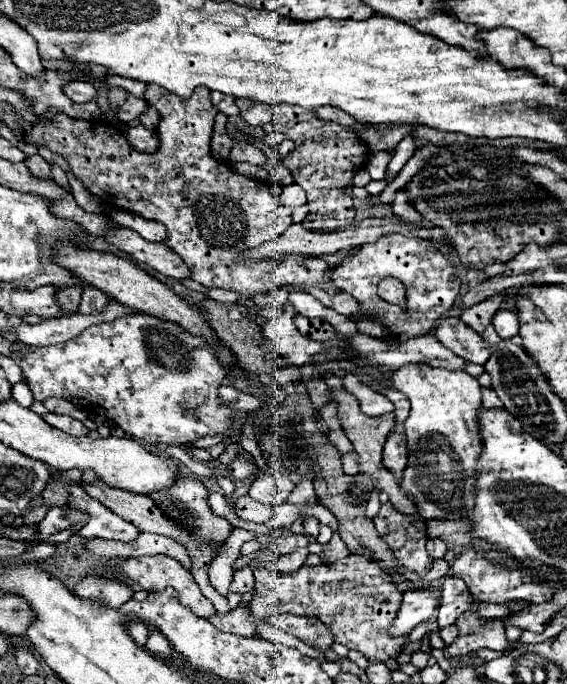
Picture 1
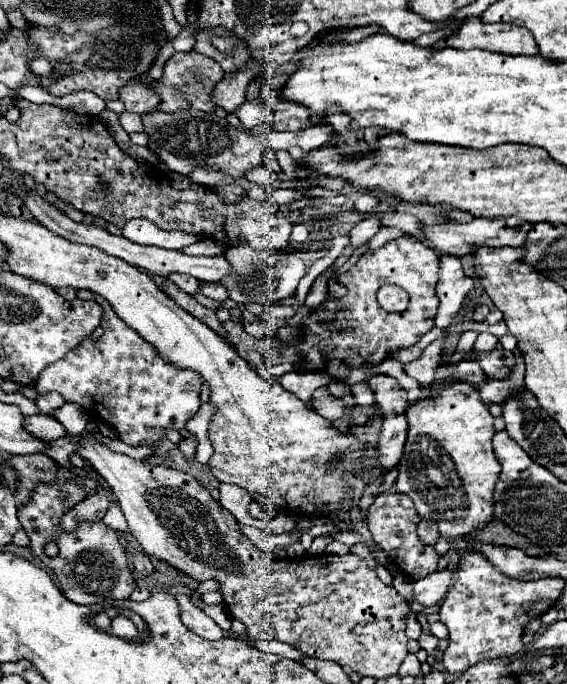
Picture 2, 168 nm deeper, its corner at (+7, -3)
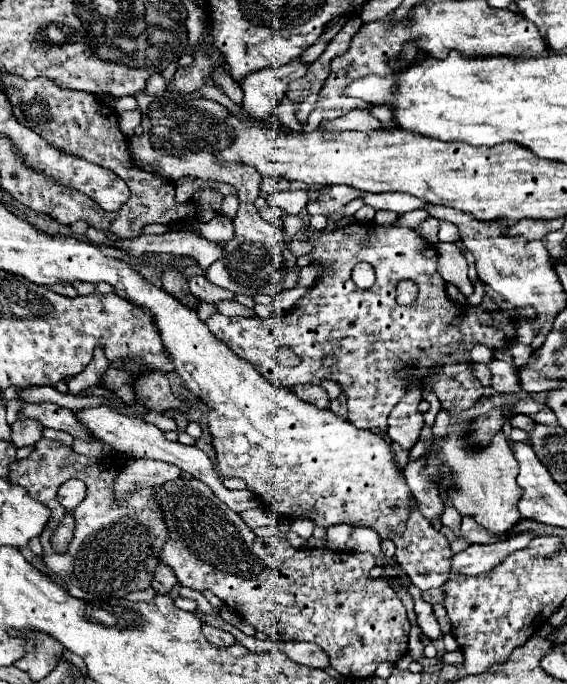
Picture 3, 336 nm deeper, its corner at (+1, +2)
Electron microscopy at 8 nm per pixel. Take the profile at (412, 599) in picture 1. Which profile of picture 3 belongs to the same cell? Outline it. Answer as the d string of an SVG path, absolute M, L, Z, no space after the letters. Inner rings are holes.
M524 531L524 533L510 533L508 539L492 545L470 545L468 549L454 555L450 573L466 573L466 575L486 573L498 563L502 563L514 551L526 549L532 539L534 535Z

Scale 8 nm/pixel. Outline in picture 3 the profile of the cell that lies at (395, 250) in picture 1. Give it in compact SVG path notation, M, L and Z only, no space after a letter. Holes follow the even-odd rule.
M358 227L354 233L342 235L342 229L334 231L312 231L306 229L306 235L314 239L312 249L312 263L316 265L328 265L334 263L328 273L322 273L314 287L294 303L288 311L276 311L270 319L260 317L224 317L220 313L214 313L208 317L206 325L210 333L226 343L232 353L248 363L254 363L254 367L260 371L260 375L274 383L280 389L290 389L298 383L308 383L310 379L330 379L338 383L346 395L348 403L348 421L366 431L376 431L380 435L386 435L386 419L390 411L400 403L400 399L406 393L406 387L412 383L412 379L426 379L430 381L428 389L440 399L442 409L448 413L460 413L468 407L472 407L476 401L484 397L484 387L478 381L476 375L472 375L472 357L468 355L474 345L486 345L490 349L506 349L510 347L510 341L516 341L516 319L512 319L504 311L484 311L482 307L474 307L468 304L456 305L446 295L446 281L436 271L436 247L428 243L424 237L420 237L414 229L406 227ZM366 261L376 271L376 283L370 289L360 289L352 283L352 269L356 263ZM404 279L412 279L418 285L418 297L412 305L402 307L396 303L396 285ZM290 347L302 361L298 367L282 367L278 363L278 349ZM334 355L336 365L330 369L322 367L322 357Z

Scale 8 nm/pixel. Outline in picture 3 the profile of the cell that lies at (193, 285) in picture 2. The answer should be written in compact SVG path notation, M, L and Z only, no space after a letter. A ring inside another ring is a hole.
M192 277L192 279L188 281L188 285L190 285L190 293L192 293L194 297L198 297L200 301L206 301L206 303L218 305L220 301L234 299L234 293L212 285L206 277Z

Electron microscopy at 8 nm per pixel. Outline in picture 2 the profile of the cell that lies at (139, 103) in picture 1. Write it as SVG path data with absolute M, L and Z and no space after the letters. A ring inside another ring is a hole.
M132 80L124 88L120 88L120 100L124 102L126 112L146 114L156 108L160 98L150 90L150 84L140 84Z

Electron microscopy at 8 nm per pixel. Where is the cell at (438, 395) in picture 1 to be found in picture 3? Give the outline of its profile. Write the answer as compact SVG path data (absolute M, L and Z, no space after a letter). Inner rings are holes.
M470 421L458 423L448 429L448 435L442 441L432 443L430 451L424 455L426 469L436 483L442 483L440 491L450 497L460 515L472 515L490 535L506 535L520 521L520 511L516 507L522 497L522 489L516 483L518 461L514 459L502 431L482 453L466 447L468 425Z

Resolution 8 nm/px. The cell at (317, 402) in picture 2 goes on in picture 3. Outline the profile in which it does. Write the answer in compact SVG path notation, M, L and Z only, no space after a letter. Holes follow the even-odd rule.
M294 385L294 387L290 387L290 391L294 395L298 395L302 401L312 403L312 405L316 405L320 409L330 407L330 399L328 399L326 391L320 385Z

